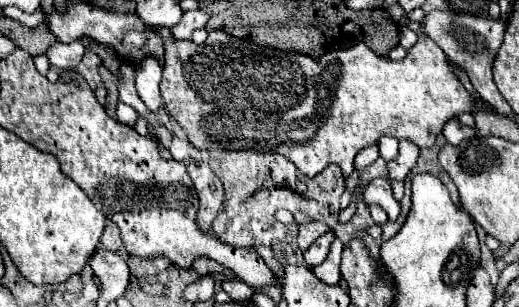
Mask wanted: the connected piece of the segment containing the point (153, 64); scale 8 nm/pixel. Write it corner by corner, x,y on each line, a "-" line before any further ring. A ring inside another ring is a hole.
147,56
143,58
141,64
137,64
137,92
141,96
141,100
147,104
147,108
151,112
159,112
163,110
163,102
161,102
161,74
163,74
163,66
155,56

